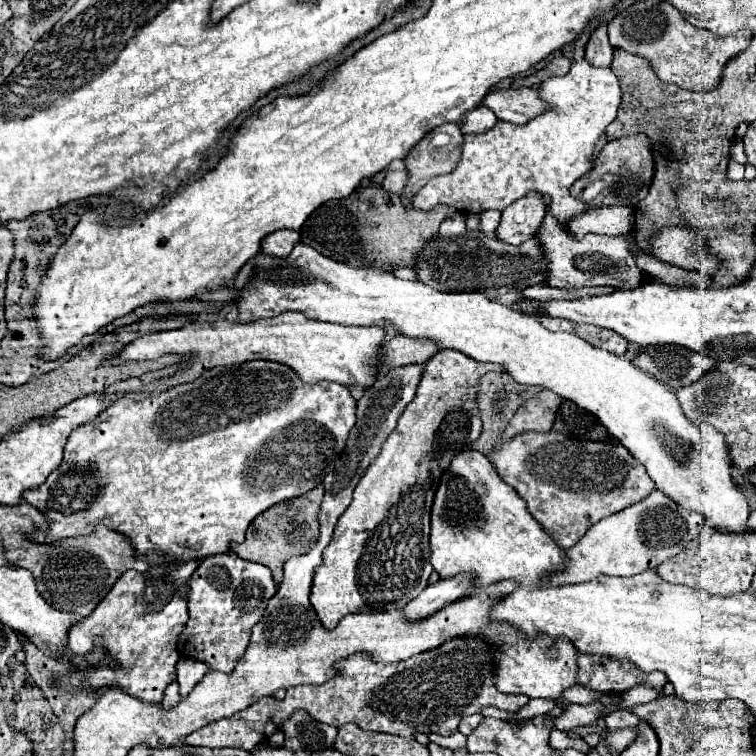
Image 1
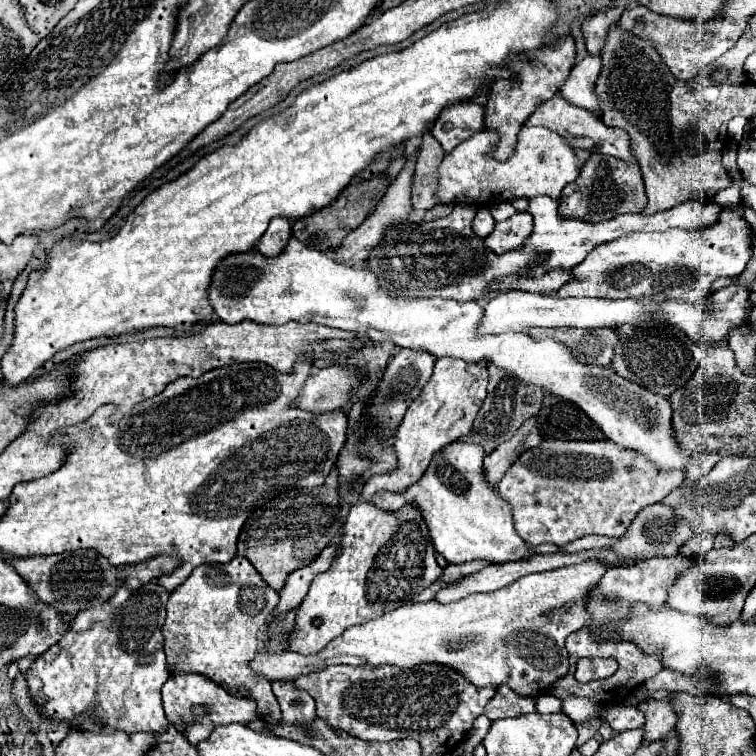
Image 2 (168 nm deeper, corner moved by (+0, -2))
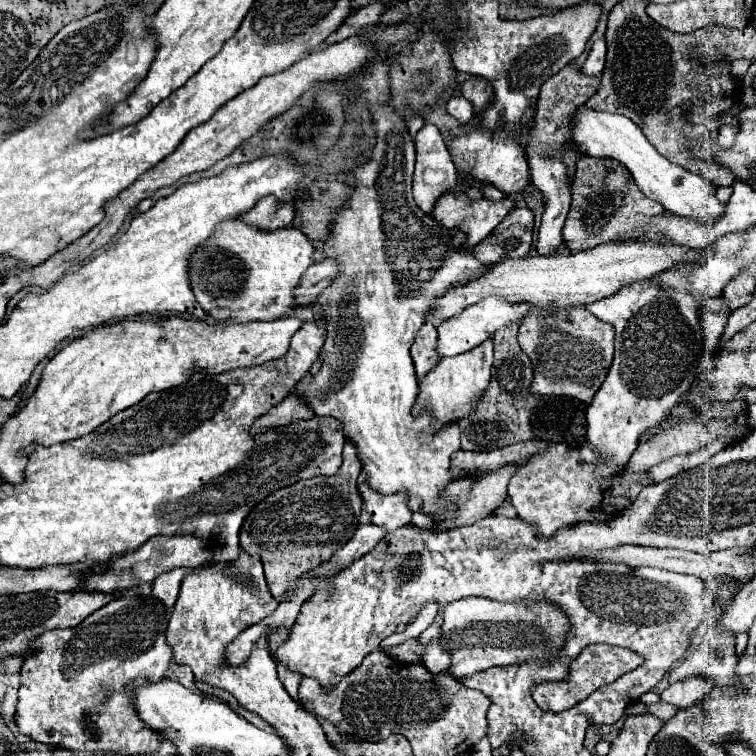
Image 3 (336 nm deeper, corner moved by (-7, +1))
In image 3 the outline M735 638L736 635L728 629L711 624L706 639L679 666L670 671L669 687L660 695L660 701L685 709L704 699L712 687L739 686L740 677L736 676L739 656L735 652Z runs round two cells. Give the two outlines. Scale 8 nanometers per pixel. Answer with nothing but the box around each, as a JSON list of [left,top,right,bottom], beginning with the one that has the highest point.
[[669,624,740,687],[660,675,712,709]]

